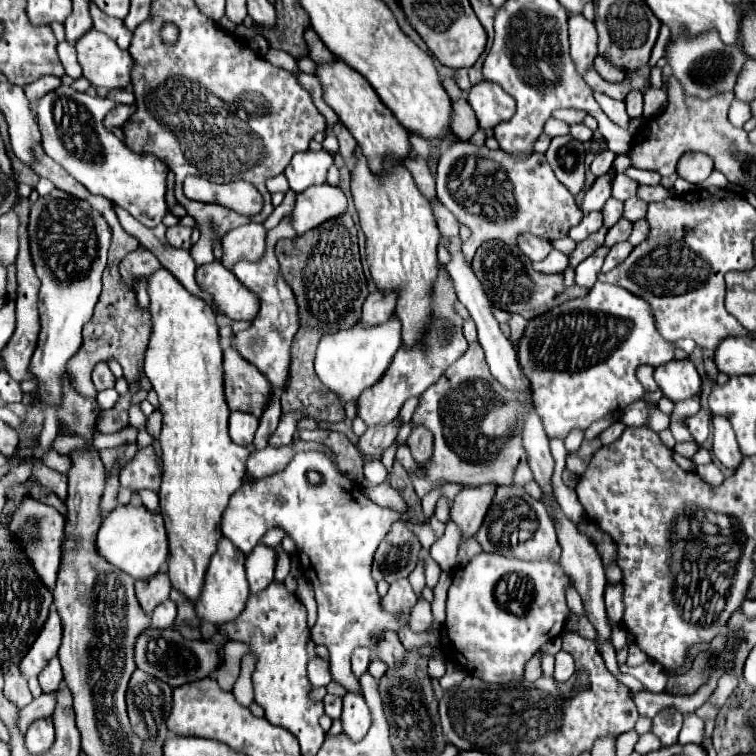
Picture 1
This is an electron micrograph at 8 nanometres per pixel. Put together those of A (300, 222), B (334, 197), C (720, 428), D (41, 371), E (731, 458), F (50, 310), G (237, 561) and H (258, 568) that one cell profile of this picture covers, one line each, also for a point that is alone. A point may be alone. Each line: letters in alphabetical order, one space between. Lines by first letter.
A B
C E
D F
G
H

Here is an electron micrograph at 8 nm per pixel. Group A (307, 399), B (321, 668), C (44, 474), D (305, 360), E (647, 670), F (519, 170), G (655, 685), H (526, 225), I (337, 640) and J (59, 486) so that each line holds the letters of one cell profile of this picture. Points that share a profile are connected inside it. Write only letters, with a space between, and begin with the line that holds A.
A D
B
C J
E G
F H
I

